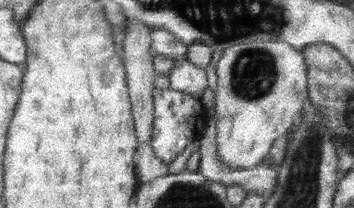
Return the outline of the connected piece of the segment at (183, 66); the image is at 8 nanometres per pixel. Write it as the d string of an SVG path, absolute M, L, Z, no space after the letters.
M188 60L177 63L168 77L172 89L184 91L197 99L202 98L208 88L208 76L204 67L196 66L196 63Z

